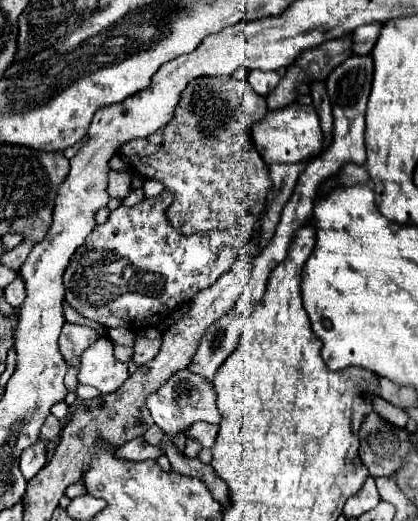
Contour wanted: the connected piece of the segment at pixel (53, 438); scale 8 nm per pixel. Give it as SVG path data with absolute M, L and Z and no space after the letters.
M52 414L46 418L44 426L42 426L42 440L46 442L58 442L58 434L60 434L60 422L58 418L54 418Z

